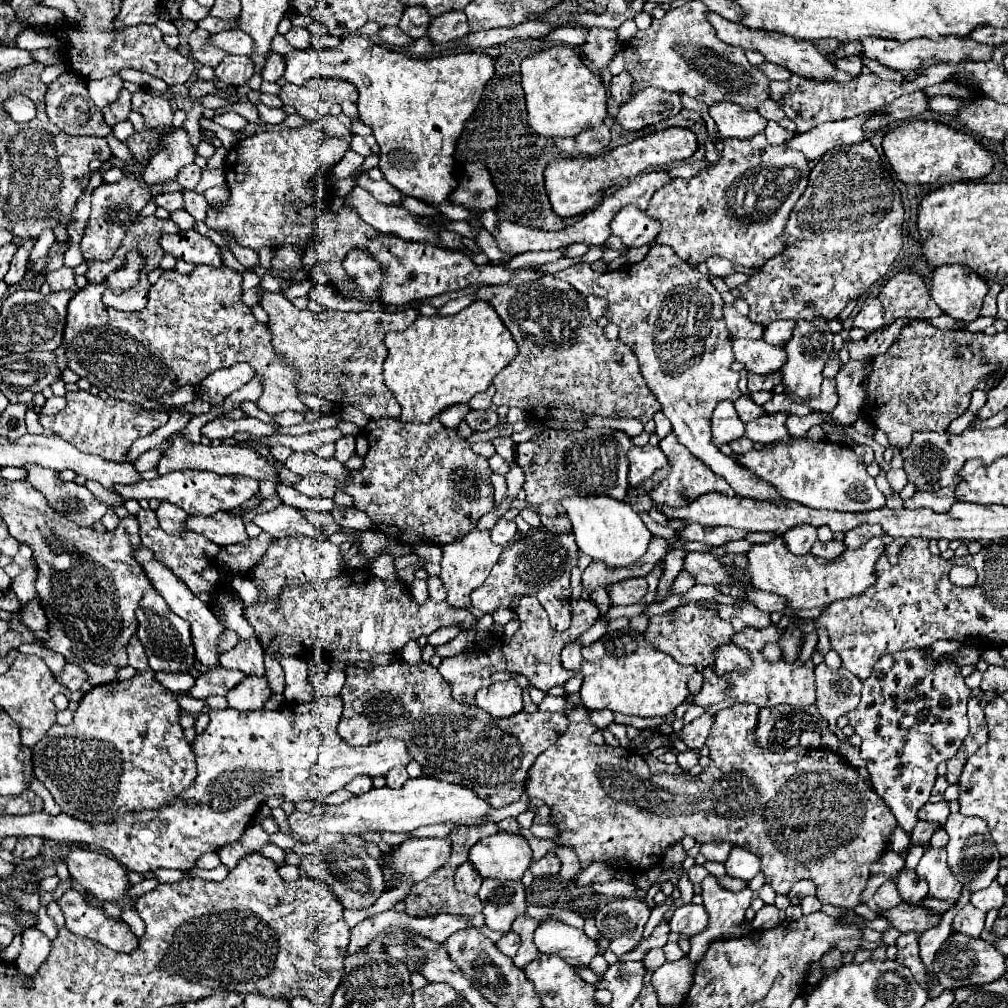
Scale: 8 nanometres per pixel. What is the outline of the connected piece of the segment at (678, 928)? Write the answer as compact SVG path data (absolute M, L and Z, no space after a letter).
M680 905L678 909L674 909L672 917L670 917L670 925L674 933L682 933L682 935L698 935L708 927L708 913L702 905Z

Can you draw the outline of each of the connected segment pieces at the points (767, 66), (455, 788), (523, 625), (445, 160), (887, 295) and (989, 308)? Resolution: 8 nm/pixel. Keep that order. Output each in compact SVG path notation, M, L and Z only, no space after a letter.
M762 63L760 69L766 71L764 75L768 75L770 81L774 81L774 79L788 79L788 77L792 75L788 69L784 69L784 67L780 67L780 65L774 65L774 63Z
M418 777L408 779L402 789L370 789L364 795L350 797L340 805L324 805L318 803L310 813L302 813L294 809L288 813L290 835L302 843L316 843L320 833L338 833L338 835L364 835L370 831L394 831L408 833L422 825L436 823L458 823L458 825L482 825L484 815L492 807L482 803L482 799L468 787L446 783L434 777Z
M522 597L518 601L518 617L520 617L520 627L518 631L504 639L502 635L490 633L488 639L492 639L490 643L484 645L474 645L474 655L466 655L460 653L456 657L450 659L442 659L442 665L438 667L438 671L444 675L444 679L452 685L452 695L458 703L474 703L474 695L480 687L488 687L492 683L490 675L496 671L516 671L518 675L524 675L532 687L540 689L540 691L548 691L554 685L564 685L570 677L576 675L576 671L568 671L562 667L560 663L560 651L568 641L578 639L582 633L586 633L592 625L594 619L598 619L600 611L594 603L586 601L586 599L570 599L570 613L572 613L572 623L566 631L556 633L550 627L548 615L544 611L544 607L540 605L538 599L534 597Z
M346 35L342 43L334 49L318 51L314 47L294 49L284 55L286 71L284 79L302 85L316 75L332 75L336 79L352 81L358 87L358 111L364 125L368 125L380 145L380 171L384 179L390 181L402 195L416 197L432 207L448 201L450 191L454 189L456 162L454 149L466 121L475 111L484 87L494 75L494 58L484 53L452 53L446 57L432 59L412 59L402 53L390 51L368 37Z
M898 273L894 275L880 291L878 299L882 301L884 307L884 325L882 329L886 329L888 325L892 325L896 319L934 319L940 317L942 311L936 307L934 299L928 293L928 287L924 283L924 279L918 273Z
M992 283L988 295L984 297L984 305L980 309L980 317L996 317L996 295L998 295L998 291L1000 291L1000 285Z

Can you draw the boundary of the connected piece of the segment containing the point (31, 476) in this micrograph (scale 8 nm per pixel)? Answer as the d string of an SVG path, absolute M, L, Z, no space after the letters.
M26 467L28 481L46 495L50 507L60 515L66 515L76 525L92 527L96 521L104 517L108 505L98 501L84 485L78 487L74 481L60 481L56 471L44 471L40 467Z

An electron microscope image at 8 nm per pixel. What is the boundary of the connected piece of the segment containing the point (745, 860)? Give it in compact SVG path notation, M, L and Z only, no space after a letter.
M732 847L728 861L724 863L728 877L738 877L744 881L750 881L756 873L760 873L760 861L758 855L746 851L744 847Z

